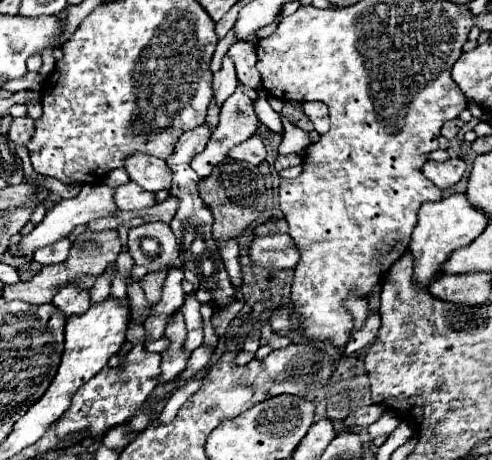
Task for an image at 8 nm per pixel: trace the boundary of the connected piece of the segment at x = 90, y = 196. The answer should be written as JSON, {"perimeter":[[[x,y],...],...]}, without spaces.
{"perimeter":[[[103,182],[85,184],[75,198],[63,198],[63,200],[55,202],[53,208],[47,210],[45,218],[33,228],[33,232],[29,232],[27,236],[21,238],[21,242],[17,244],[17,252],[19,252],[19,256],[29,256],[29,258],[31,258],[37,248],[43,248],[43,246],[49,246],[49,244],[57,242],[57,240],[63,240],[65,236],[69,236],[69,232],[71,232],[75,226],[87,224],[87,222],[91,222],[93,218],[109,216],[109,214],[113,214],[115,210],[117,210],[117,208],[115,208],[115,202],[113,202],[113,188],[105,186]]]}

